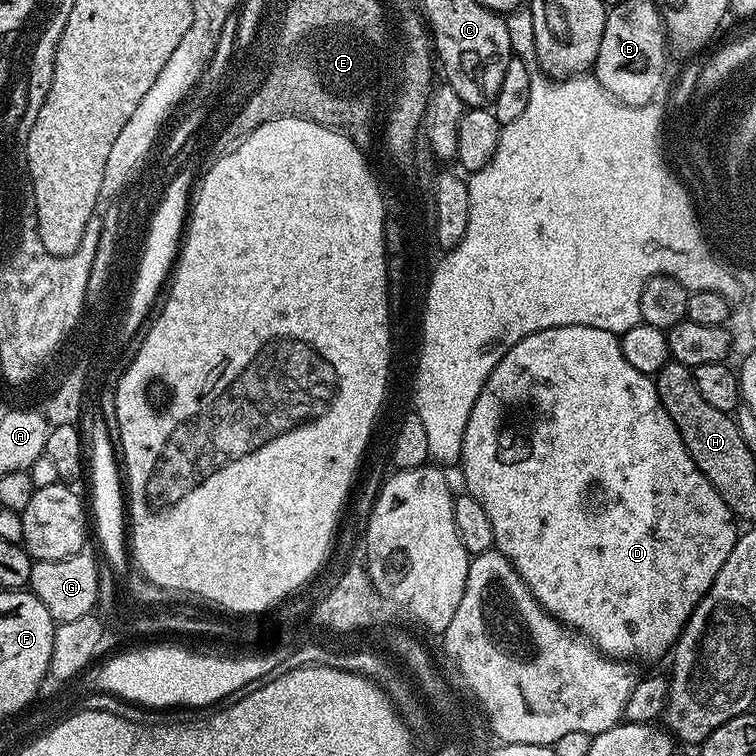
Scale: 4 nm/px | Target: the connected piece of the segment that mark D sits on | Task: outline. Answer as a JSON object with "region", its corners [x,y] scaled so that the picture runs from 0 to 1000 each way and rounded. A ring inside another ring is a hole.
{"region":[[[738,431],[728,437],[712,437],[687,450],[679,460],[673,460],[672,467],[664,474],[664,479],[659,479],[659,484],[653,484],[653,489],[643,500],[643,505],[622,542],[622,558],[616,558],[616,574],[611,579],[611,601],[608,602],[606,623],[614,628],[614,640],[619,644],[615,646],[618,655],[632,659],[638,675],[643,675],[643,680],[648,685],[648,696],[653,696],[655,729],[664,731],[681,749],[685,759],[697,770],[698,779],[706,786],[709,795],[733,819],[741,821],[747,831],[772,841],[792,862],[798,862],[800,868],[808,868],[811,873],[843,876],[841,873],[873,873],[877,868],[880,872],[894,856],[894,847],[899,841],[899,835],[907,828],[907,823],[923,802],[923,796],[929,796],[934,780],[939,780],[939,775],[944,775],[944,765],[950,765],[950,754],[955,754],[955,743],[960,743],[960,738],[966,738],[966,728],[971,728],[974,721],[975,684],[968,681],[966,669],[960,669],[960,664],[955,664],[950,648],[944,648],[944,643],[939,643],[939,638],[931,631],[929,622],[923,622],[923,616],[918,616],[918,606],[913,606],[892,558],[886,558],[886,548],[881,548],[881,542],[870,526],[866,501],[839,489],[839,484],[833,484],[833,479],[828,479],[828,468],[823,468],[820,444],[816,440],[786,437],[786,431]]]}

